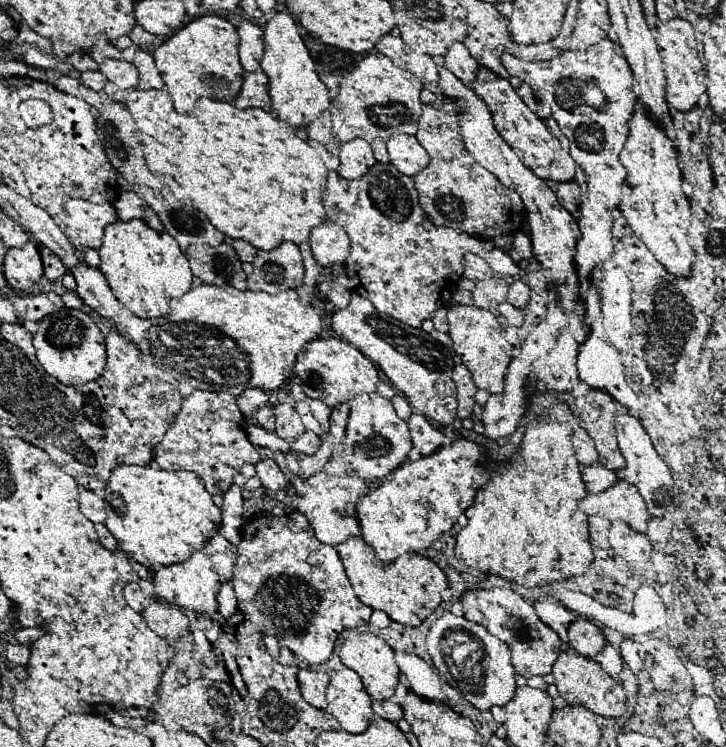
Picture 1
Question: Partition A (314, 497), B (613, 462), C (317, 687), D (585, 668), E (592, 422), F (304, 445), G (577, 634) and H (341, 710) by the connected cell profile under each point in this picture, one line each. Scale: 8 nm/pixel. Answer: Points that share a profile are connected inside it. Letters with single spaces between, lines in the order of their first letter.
A
B E
C
D
F
G
H

